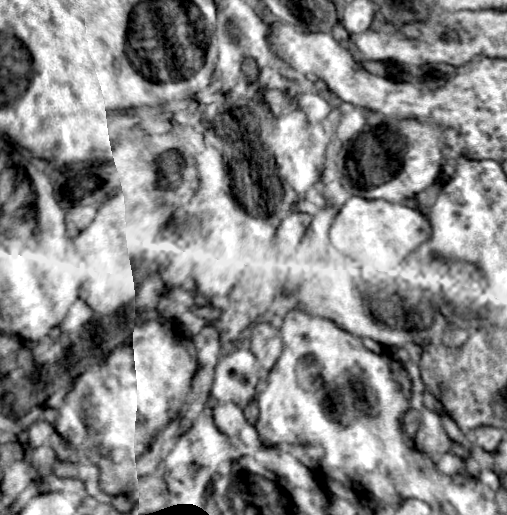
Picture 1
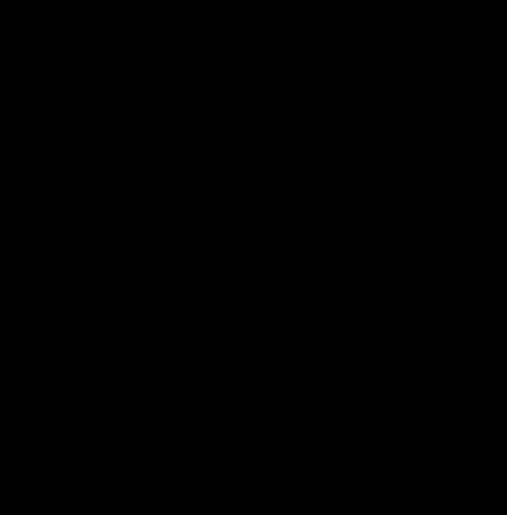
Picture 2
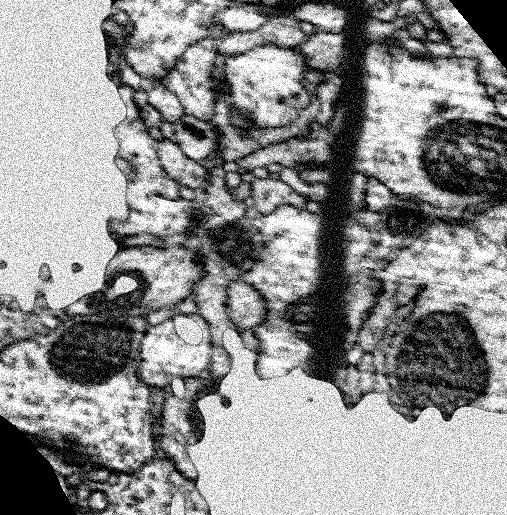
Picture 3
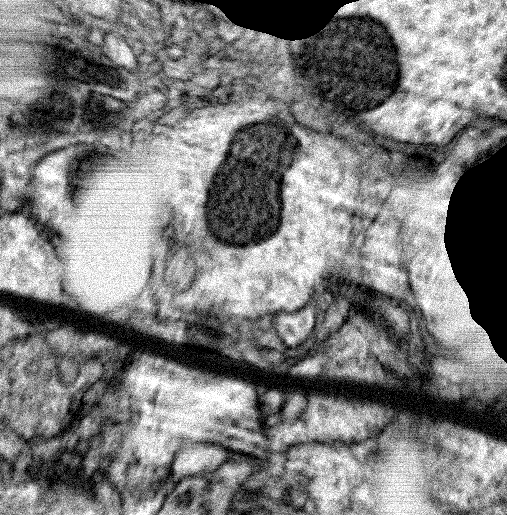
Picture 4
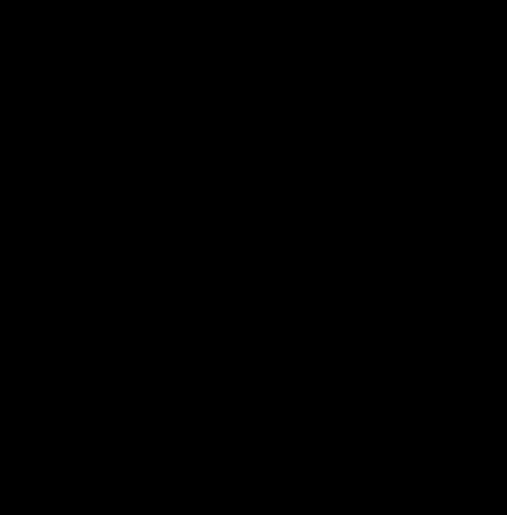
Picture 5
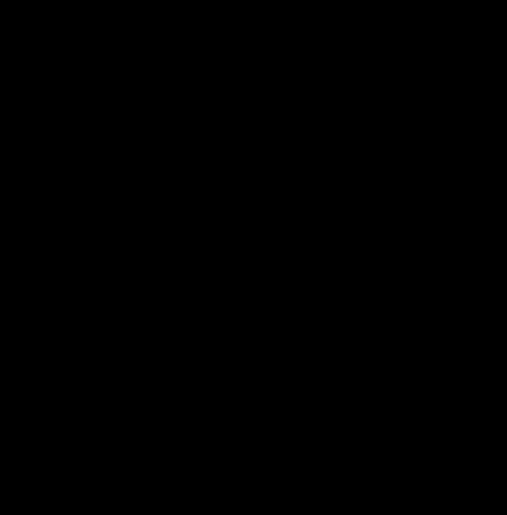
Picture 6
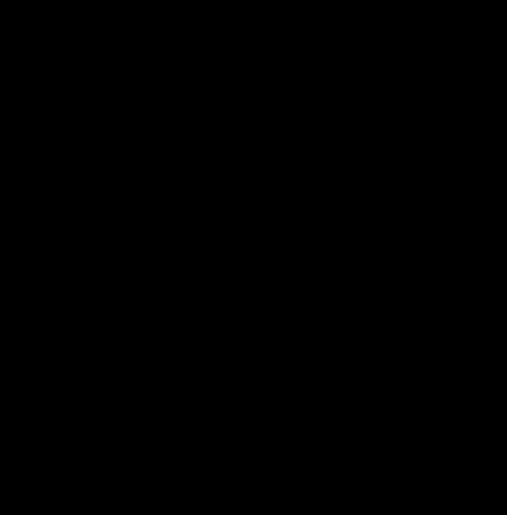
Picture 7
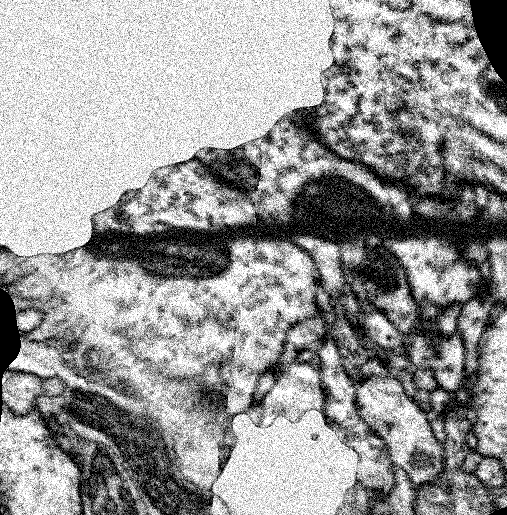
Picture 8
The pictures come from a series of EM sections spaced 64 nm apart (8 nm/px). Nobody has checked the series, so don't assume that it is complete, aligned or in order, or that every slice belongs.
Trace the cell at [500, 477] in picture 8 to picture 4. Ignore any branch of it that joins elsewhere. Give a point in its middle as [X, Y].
[9, 446]

